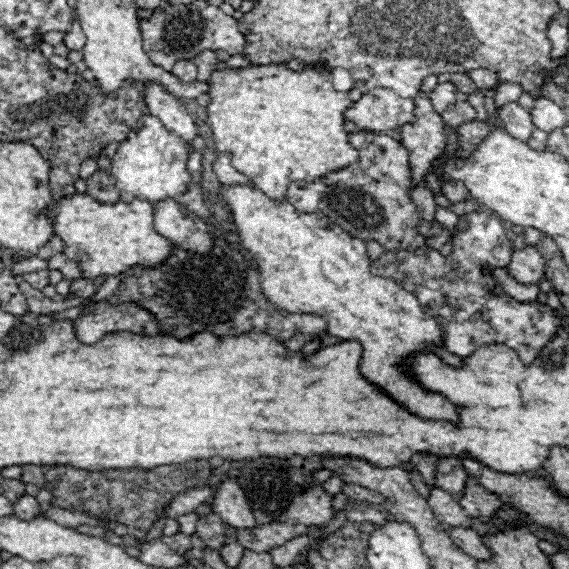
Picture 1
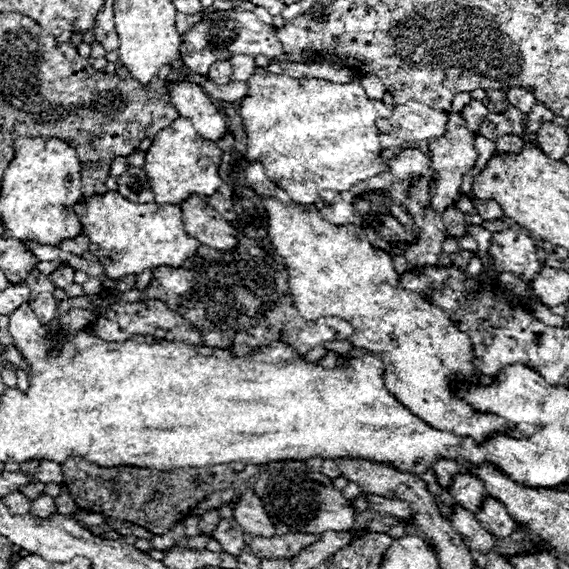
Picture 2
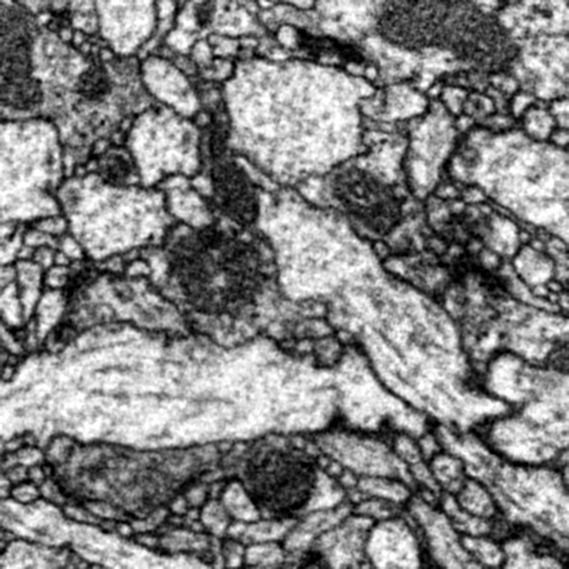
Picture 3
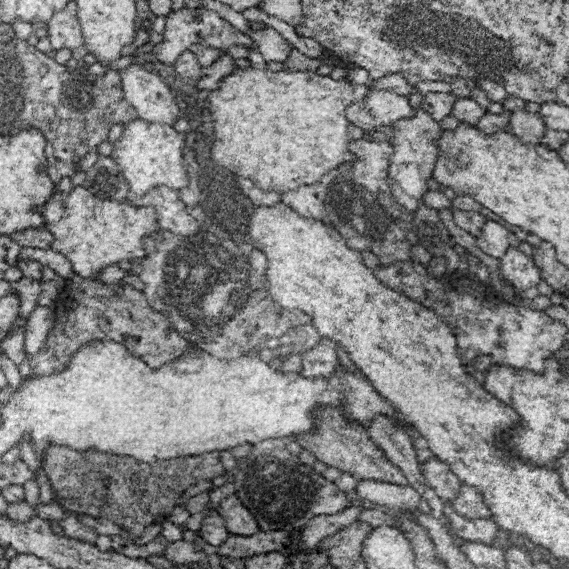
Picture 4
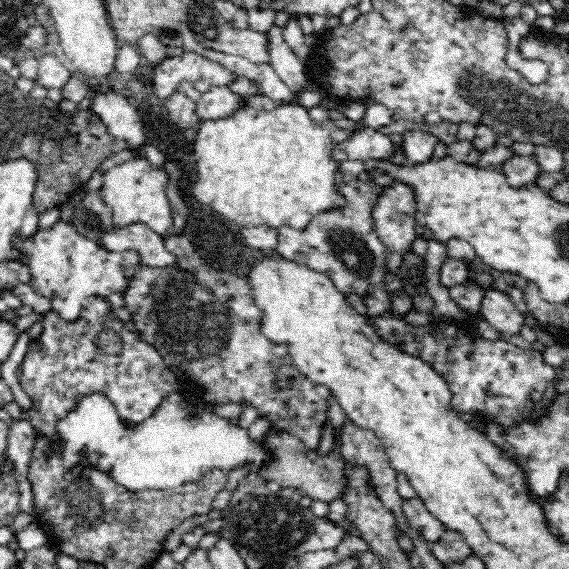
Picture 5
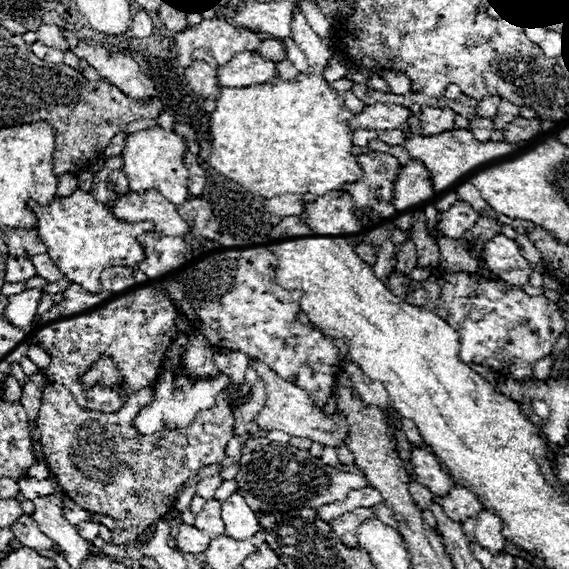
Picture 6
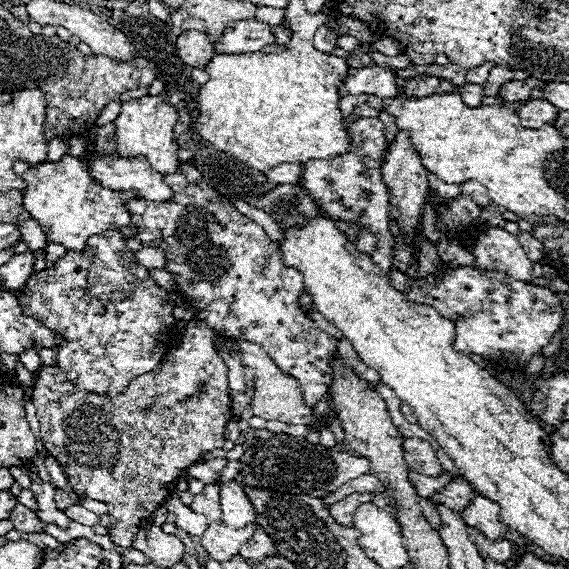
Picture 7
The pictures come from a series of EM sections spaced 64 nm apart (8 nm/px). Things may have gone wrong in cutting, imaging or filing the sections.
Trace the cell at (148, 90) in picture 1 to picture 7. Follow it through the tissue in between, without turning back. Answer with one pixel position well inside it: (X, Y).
(91, 29)

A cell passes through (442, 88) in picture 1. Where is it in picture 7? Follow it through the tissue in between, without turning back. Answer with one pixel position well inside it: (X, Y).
(420, 87)

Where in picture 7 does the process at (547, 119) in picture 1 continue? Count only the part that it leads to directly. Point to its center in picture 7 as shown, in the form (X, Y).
(563, 96)

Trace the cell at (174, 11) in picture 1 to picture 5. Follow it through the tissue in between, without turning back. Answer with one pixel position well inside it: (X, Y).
(205, 76)

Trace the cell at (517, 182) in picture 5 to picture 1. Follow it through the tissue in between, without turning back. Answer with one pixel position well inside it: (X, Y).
(517, 122)

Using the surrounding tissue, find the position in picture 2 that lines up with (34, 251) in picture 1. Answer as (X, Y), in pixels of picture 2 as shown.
(62, 250)

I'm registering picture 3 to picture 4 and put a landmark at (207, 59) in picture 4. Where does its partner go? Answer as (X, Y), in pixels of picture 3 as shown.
(223, 47)

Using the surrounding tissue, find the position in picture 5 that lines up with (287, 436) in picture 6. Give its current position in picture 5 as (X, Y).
(278, 486)

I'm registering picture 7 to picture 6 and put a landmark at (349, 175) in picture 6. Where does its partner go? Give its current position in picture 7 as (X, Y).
(339, 144)

